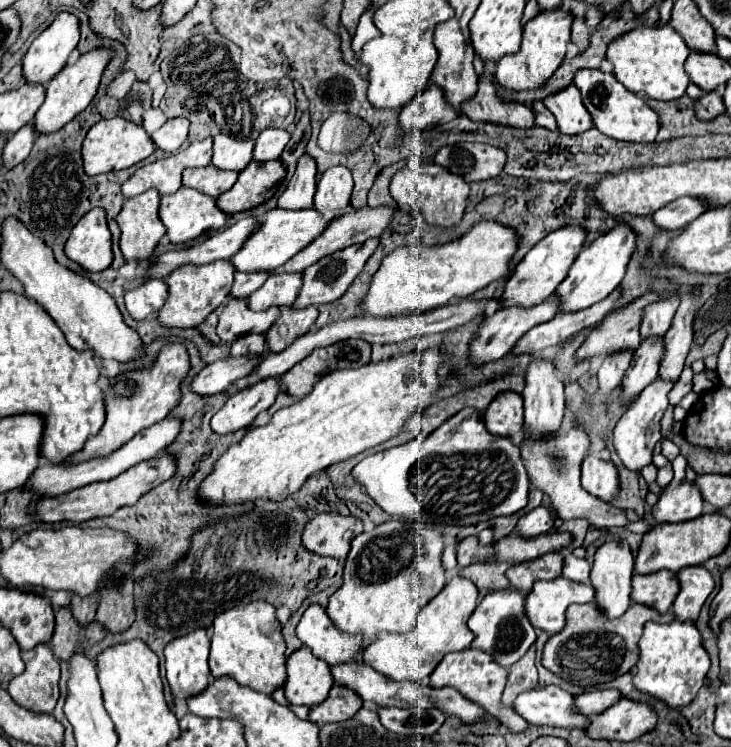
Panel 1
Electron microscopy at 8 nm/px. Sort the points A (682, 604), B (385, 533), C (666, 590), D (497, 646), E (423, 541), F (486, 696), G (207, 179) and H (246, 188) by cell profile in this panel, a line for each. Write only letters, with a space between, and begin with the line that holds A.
A
B E
C
D
F
G
H

